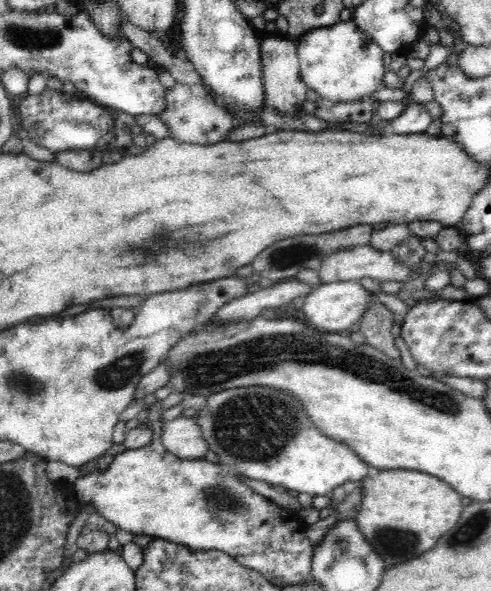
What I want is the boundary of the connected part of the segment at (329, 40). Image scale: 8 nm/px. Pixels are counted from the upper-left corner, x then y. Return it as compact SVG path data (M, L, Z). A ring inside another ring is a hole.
M353 20L340 21L329 27L319 27L303 34L297 39L297 53L300 59L300 74L307 89L313 89L317 97L329 100L332 104L349 101L365 101L383 85L383 75L388 68L383 64L385 52L366 33L353 23Z

